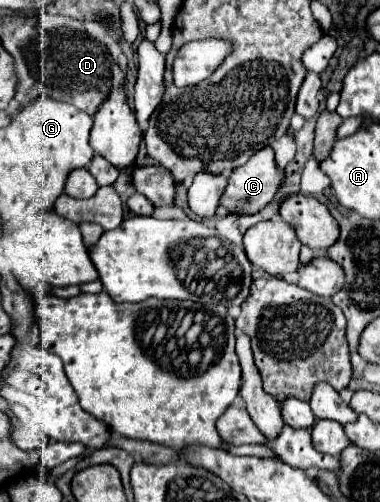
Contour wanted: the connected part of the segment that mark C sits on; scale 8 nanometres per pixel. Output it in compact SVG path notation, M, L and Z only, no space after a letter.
M262 148L260 152L256 152L256 156L252 156L252 160L248 160L248 164L244 164L232 172L228 186L220 198L220 206L226 208L234 216L256 214L274 198L282 180L284 180L284 174L274 164L272 148Z

